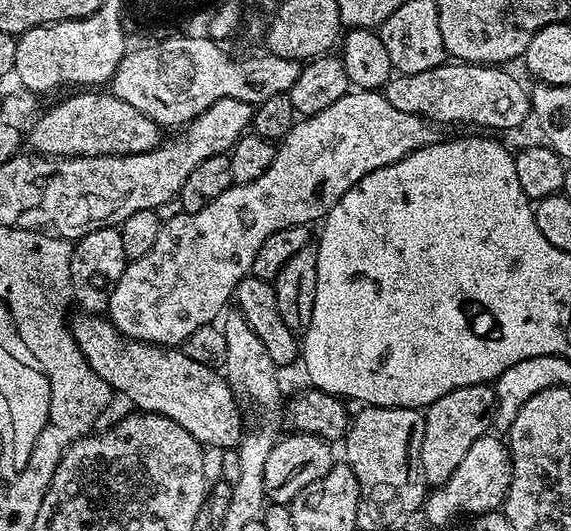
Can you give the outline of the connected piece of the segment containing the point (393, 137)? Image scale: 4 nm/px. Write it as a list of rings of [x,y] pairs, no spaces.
[[[378,91],[348,92],[314,117],[295,120],[285,137],[277,142],[272,167],[268,167],[260,179],[252,179],[252,183],[243,185],[232,184],[202,211],[196,214],[182,212],[176,219],[162,222],[152,251],[129,262],[124,275],[120,275],[120,283],[116,283],[110,296],[109,321],[129,340],[145,341],[148,345],[181,346],[196,327],[217,322],[223,316],[225,305],[231,304],[238,284],[251,276],[252,259],[256,259],[256,251],[260,251],[268,235],[284,231],[284,227],[313,226],[321,222],[331,207],[353,185],[360,183],[364,175],[396,163],[426,145],[433,145],[434,132],[435,126],[426,118],[408,111],[396,111],[396,107],[392,107],[392,103]]]

